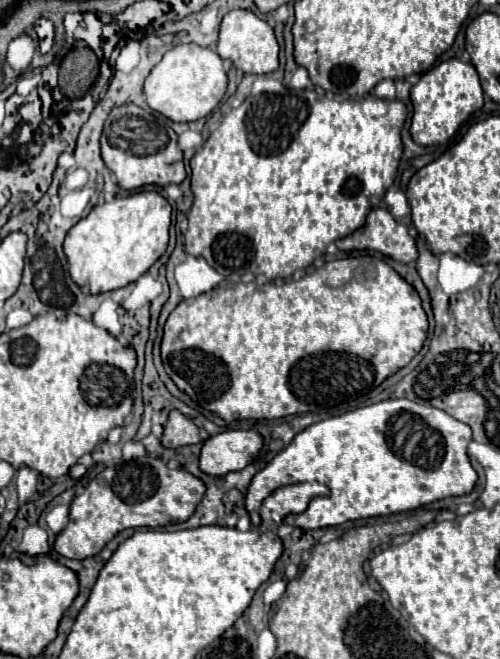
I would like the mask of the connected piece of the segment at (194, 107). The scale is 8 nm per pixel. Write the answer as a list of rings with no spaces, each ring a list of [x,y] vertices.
[[[178,44],[152,68],[144,82],[148,106],[174,122],[194,122],[210,114],[222,100],[228,86],[228,74],[218,52],[198,44]]]

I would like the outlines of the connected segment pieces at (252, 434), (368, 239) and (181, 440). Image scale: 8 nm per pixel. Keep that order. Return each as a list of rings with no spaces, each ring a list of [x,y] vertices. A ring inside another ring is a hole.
[[[226,430],[210,436],[200,452],[200,468],[210,476],[224,476],[246,468],[260,452],[262,436],[256,430]]]
[[[376,208],[368,214],[368,220],[354,234],[336,240],[336,246],[344,252],[352,250],[372,250],[386,254],[402,264],[418,258],[416,240],[408,234],[408,226],[396,222],[386,208]]]
[[[172,410],[168,416],[168,422],[164,424],[162,444],[168,448],[180,448],[180,446],[196,444],[196,442],[200,442],[198,426],[180,410]]]

